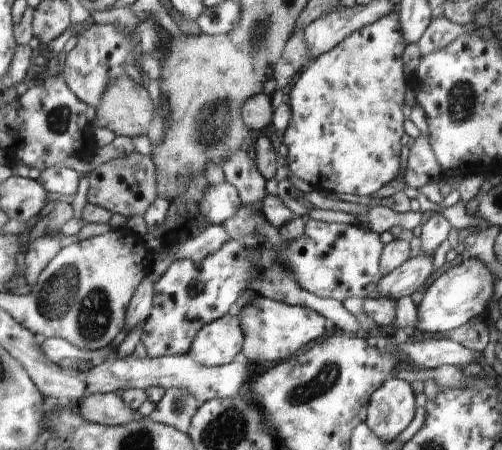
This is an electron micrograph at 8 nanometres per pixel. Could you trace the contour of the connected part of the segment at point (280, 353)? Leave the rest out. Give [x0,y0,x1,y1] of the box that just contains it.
[240,295,324,363]

